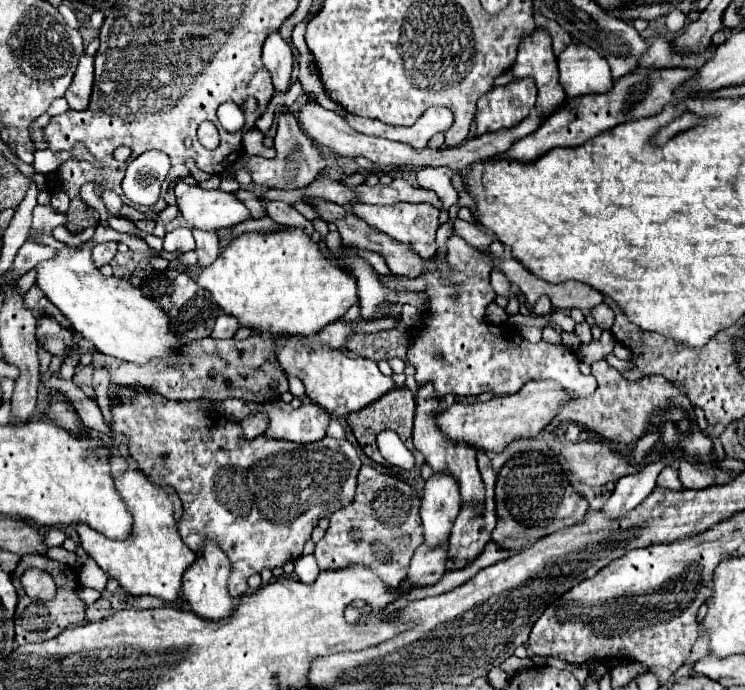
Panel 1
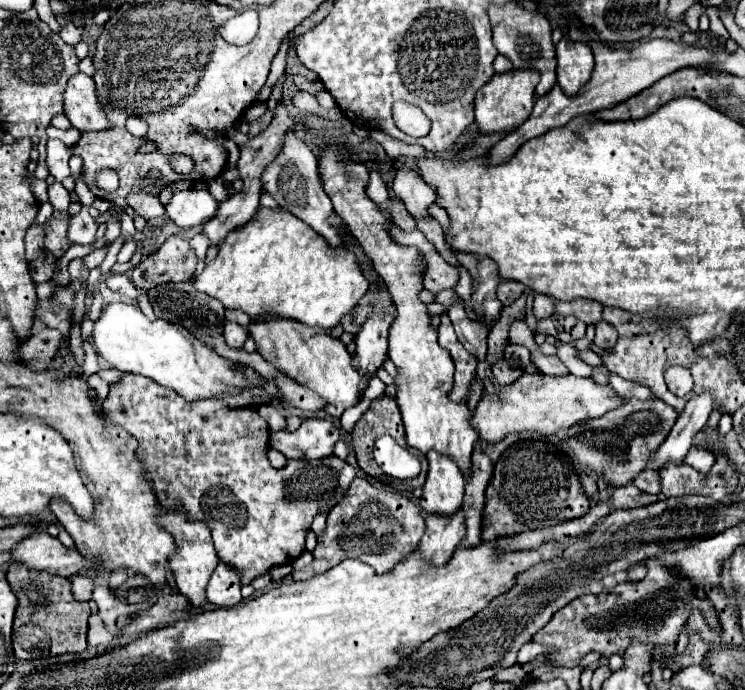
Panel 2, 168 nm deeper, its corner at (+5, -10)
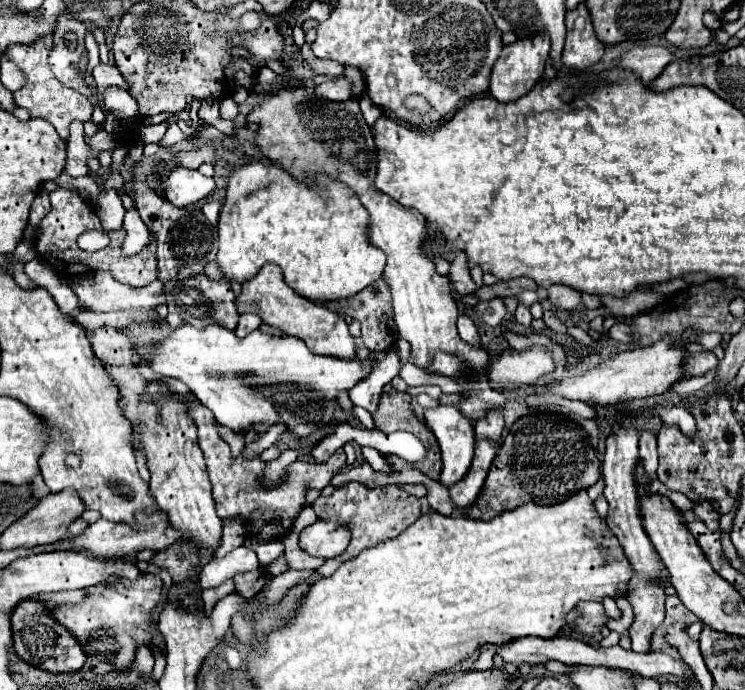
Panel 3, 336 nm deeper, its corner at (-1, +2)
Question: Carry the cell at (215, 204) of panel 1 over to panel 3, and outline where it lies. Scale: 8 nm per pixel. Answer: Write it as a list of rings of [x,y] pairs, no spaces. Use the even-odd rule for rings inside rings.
[[[178,166],[168,174],[162,188],[170,204],[178,208],[186,208],[208,198],[216,190],[216,184],[214,178],[206,178],[198,170],[188,170]]]

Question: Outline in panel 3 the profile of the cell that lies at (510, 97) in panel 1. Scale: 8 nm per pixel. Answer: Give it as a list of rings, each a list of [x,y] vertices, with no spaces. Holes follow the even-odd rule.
[[[546,34],[536,36],[536,38],[518,40],[510,46],[504,46],[492,68],[490,96],[494,96],[494,100],[500,100],[500,102],[514,102],[514,100],[526,96],[538,84],[538,80],[544,72],[548,54],[550,54],[550,38]]]

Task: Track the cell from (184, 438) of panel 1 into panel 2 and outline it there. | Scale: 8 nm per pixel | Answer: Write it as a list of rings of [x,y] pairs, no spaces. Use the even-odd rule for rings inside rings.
[[[124,374],[120,384],[110,386],[104,412],[108,422],[122,426],[138,440],[136,456],[160,504],[164,508],[184,508],[188,518],[206,522],[212,530],[218,558],[236,568],[244,584],[250,584],[252,578],[272,566],[296,560],[304,552],[304,534],[312,518],[342,500],[356,476],[354,468],[336,456],[308,462],[288,460],[286,468],[276,470],[266,456],[266,420],[256,410],[232,408],[220,400],[188,402],[172,388],[164,388],[150,378]]]

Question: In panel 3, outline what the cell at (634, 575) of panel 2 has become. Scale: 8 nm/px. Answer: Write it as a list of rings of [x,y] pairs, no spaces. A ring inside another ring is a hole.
[[[620,428],[616,434],[608,436],[606,440],[606,454],[602,462],[602,476],[606,480],[604,496],[610,504],[608,512],[608,528],[618,538],[634,574],[628,584],[628,602],[634,610],[634,622],[630,626],[632,650],[634,652],[650,652],[650,640],[654,630],[664,622],[664,586],[666,586],[666,568],[656,554],[650,538],[642,528],[642,520],[638,516],[638,482],[636,482],[636,468],[638,468],[638,432],[634,428]]]

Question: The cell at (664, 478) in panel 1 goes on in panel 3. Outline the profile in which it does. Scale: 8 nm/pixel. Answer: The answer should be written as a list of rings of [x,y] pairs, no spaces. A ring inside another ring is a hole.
[[[648,430],[640,432],[640,462],[648,478],[656,478],[658,468],[658,450],[656,450],[656,436]]]

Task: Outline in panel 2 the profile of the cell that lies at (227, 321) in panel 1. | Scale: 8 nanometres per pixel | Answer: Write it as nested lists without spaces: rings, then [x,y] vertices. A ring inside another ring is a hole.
[[[226,322],[226,326],[224,326],[224,338],[226,338],[226,344],[230,348],[242,348],[246,338],[248,338],[248,330],[242,328],[236,322]]]

